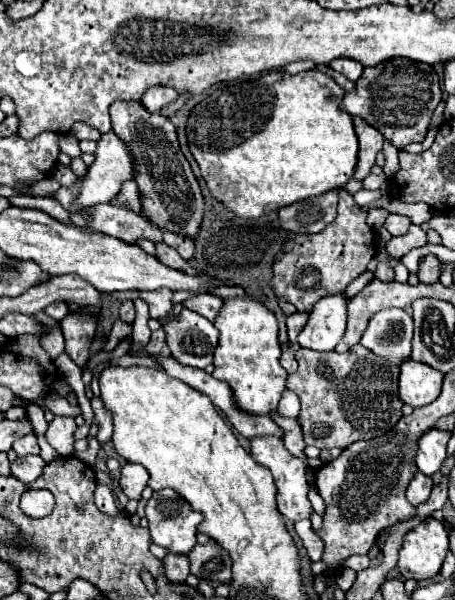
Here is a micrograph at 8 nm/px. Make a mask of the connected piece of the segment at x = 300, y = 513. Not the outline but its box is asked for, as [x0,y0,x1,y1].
[250,438,312,522]

